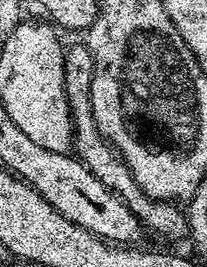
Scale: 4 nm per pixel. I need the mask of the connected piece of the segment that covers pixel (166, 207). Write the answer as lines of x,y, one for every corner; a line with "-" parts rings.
79,41
72,47
68,46
63,53
63,68
65,69
65,93
67,104
71,110
71,138
73,140
73,151
80,161
109,189
112,195
121,197
125,205
139,218
140,223
148,232
156,231
159,235
168,235
171,239
186,240
189,235
189,219
186,214
178,211
176,204
161,199
151,199
137,185
133,173
122,158
113,150
110,143
103,138
97,129
97,123
93,117
91,105
91,86
93,85
93,53
87,48
86,42

